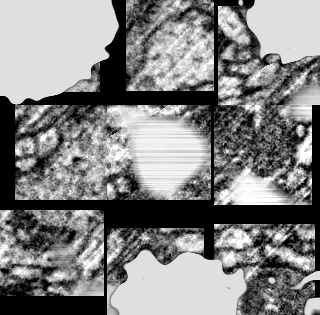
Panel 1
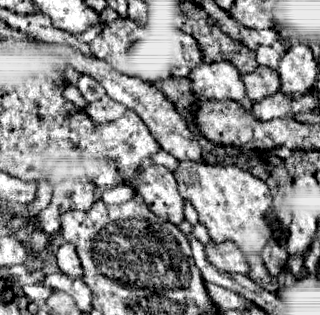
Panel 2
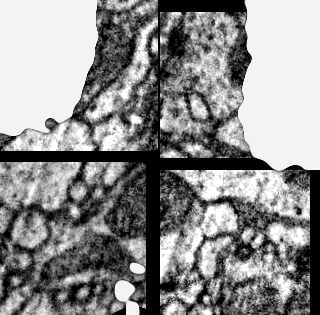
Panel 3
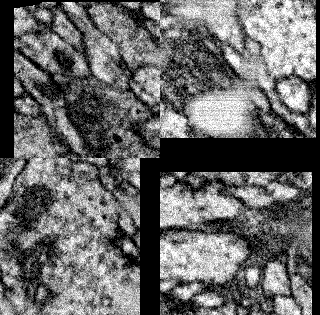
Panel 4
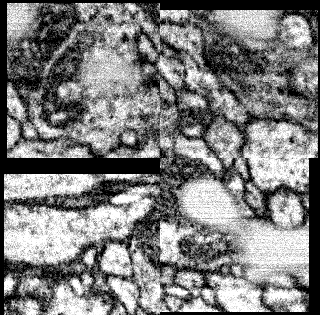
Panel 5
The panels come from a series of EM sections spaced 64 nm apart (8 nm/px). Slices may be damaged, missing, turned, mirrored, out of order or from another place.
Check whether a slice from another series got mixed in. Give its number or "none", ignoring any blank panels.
none

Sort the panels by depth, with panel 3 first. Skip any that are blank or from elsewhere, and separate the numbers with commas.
3, 5, 4, 1, 2

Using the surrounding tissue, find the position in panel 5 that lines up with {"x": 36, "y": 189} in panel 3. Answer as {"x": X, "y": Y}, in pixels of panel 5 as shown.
{"x": 285, "y": 168}

